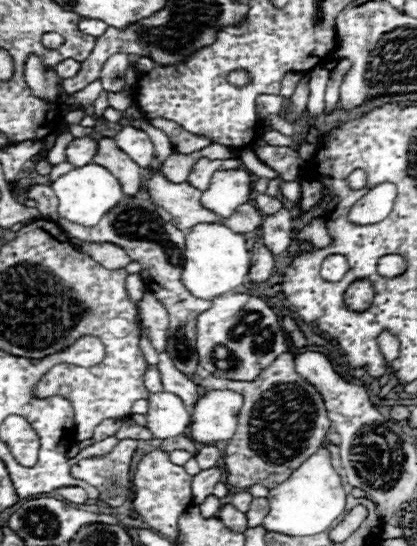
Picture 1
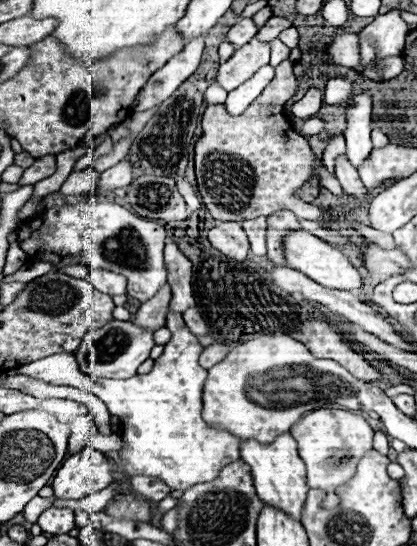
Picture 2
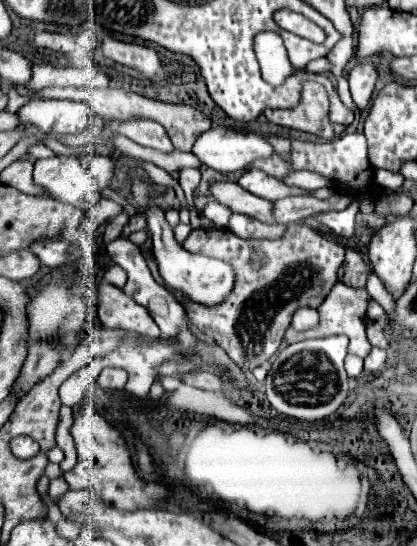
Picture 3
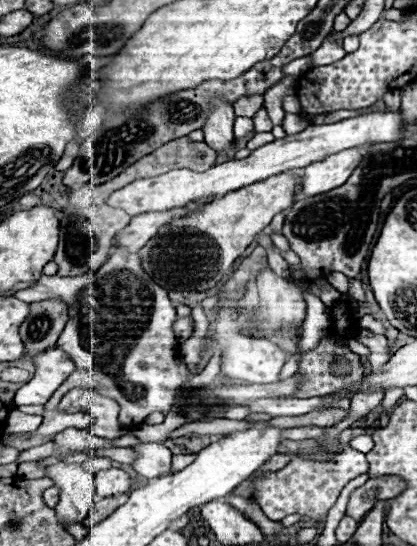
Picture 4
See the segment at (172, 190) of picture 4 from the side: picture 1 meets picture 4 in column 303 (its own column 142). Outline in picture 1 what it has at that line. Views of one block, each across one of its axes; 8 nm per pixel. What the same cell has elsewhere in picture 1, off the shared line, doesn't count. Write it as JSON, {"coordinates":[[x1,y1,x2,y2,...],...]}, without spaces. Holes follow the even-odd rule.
{"coordinates":[[124,126,116,136,114,136,116,146,128,154,140,168,148,168,154,156,154,144,150,142,148,134,142,130,136,130,132,126]]}

